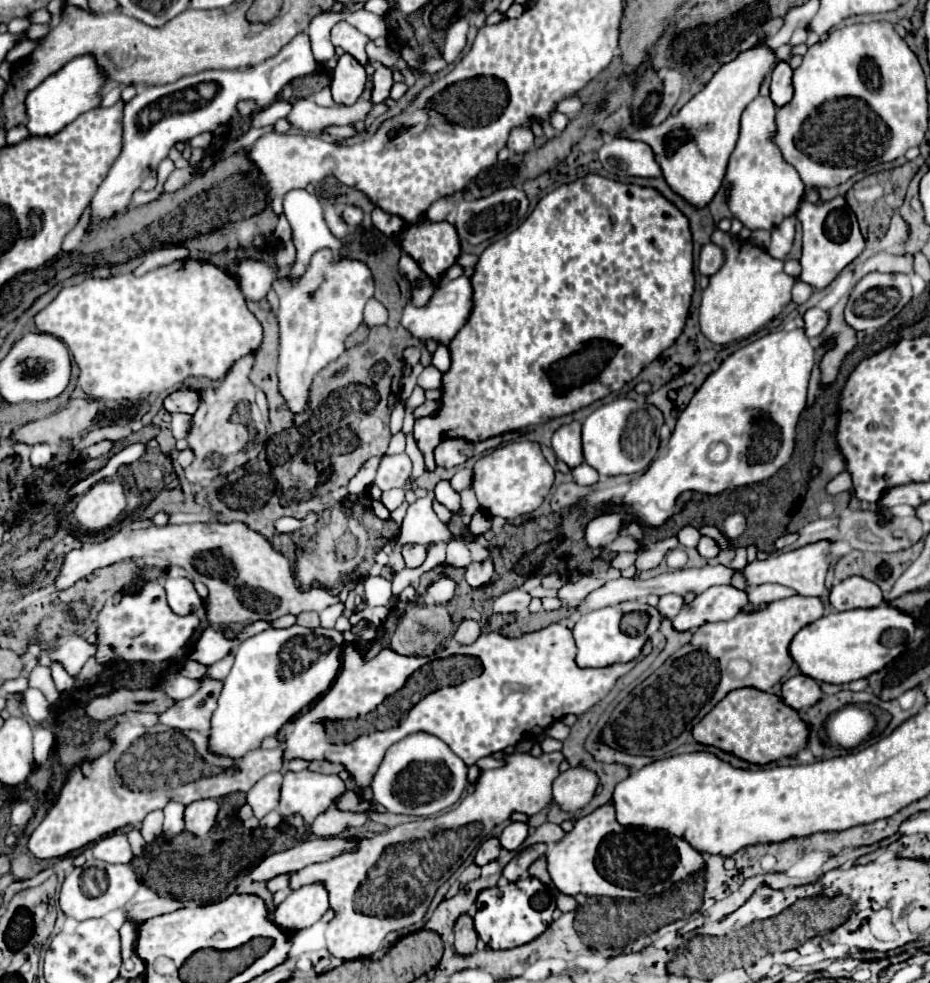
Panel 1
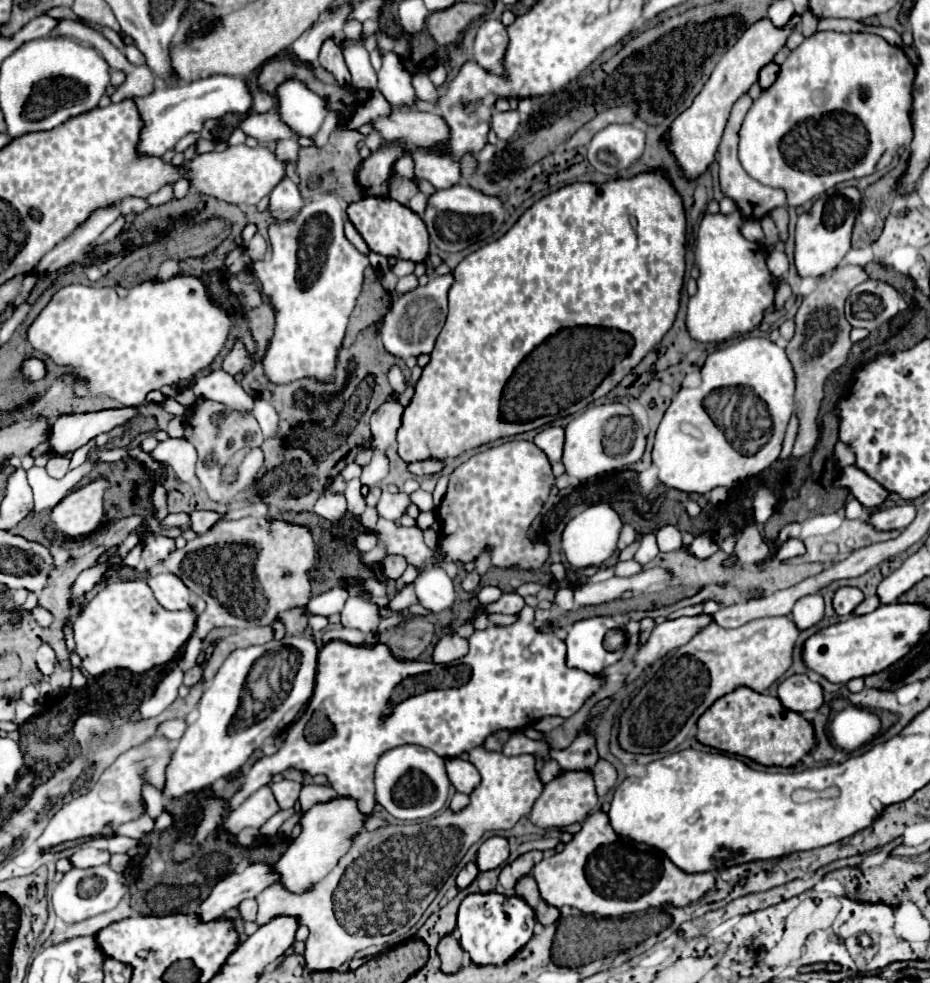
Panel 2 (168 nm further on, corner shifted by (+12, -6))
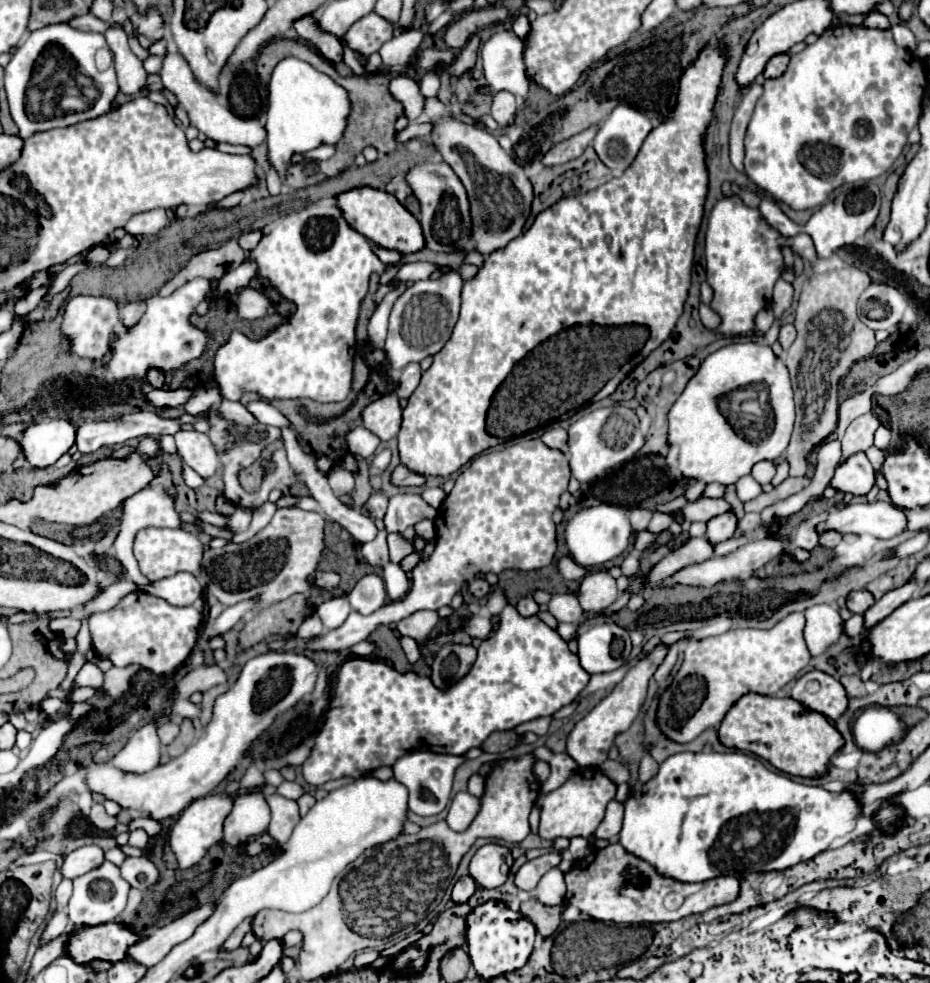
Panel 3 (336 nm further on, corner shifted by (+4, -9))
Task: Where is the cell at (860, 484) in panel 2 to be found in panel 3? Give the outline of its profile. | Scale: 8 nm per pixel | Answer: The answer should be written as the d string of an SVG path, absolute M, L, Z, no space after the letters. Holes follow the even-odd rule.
M856 452L848 456L842 464L838 464L830 486L834 490L850 492L854 496L864 496L874 486L874 468L864 452Z

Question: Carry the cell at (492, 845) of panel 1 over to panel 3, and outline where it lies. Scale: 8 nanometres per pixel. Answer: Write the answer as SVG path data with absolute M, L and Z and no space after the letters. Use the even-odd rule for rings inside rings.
M462 876L456 884L454 884L454 890L452 890L452 902L456 904L462 904L466 902L476 890L476 882L472 876Z

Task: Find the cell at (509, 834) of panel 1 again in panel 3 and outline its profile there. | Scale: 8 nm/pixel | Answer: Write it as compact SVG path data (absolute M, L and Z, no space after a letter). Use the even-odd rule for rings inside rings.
M500 844L482 846L470 860L468 872L482 888L498 888L506 882L508 872L512 868L510 848Z

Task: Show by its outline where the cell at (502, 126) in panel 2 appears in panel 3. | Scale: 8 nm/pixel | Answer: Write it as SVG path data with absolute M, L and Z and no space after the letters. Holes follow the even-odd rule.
M500 90L492 98L492 118L498 122L500 128L506 128L514 122L514 114L518 112L518 98L514 94L508 94L506 90Z

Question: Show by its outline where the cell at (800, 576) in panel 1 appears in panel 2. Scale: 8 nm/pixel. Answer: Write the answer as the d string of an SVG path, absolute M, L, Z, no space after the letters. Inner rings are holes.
M820 595L800 597L792 609L792 619L798 629L808 629L816 625L824 615L824 601Z

